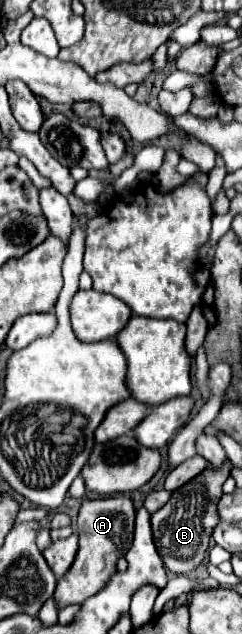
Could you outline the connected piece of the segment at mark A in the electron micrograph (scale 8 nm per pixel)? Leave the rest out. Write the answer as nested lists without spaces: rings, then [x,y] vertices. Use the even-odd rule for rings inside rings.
[[[120,495],[120,497],[102,497],[102,499],[82,501],[78,511],[80,549],[70,571],[58,581],[58,587],[54,593],[58,609],[70,603],[80,605],[88,597],[96,595],[108,583],[108,579],[116,571],[116,559],[124,555],[132,545],[134,519],[136,519],[136,509],[130,497]]]

